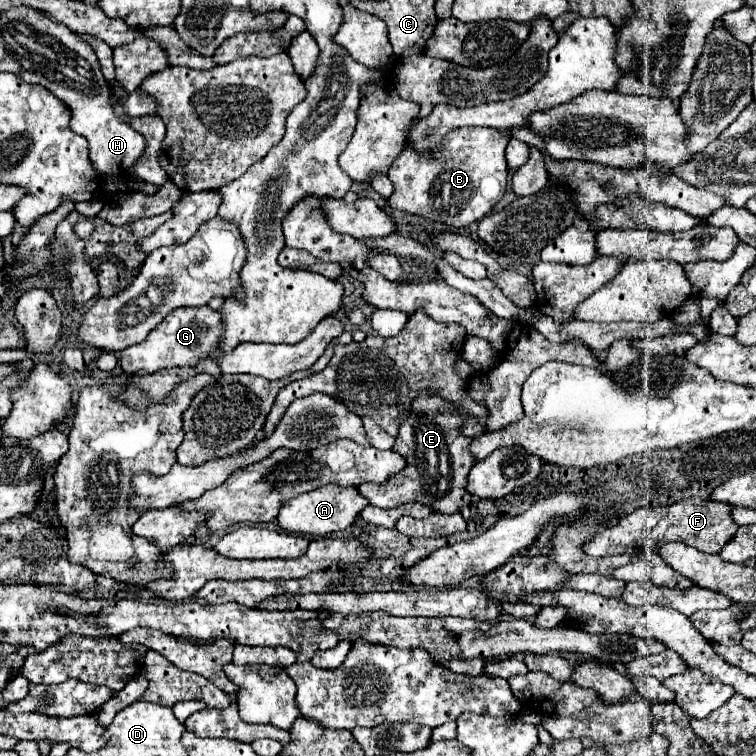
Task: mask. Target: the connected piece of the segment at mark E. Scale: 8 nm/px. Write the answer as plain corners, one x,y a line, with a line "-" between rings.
420,394
412,404
412,412
402,420
394,444
394,450
406,458
408,466
404,468
404,472
396,474
382,486
358,486
360,494
378,508
396,508
400,504
420,502
440,514
460,512
460,508
464,504
470,504
472,498
466,492
466,476
474,466
474,458
468,450
472,438
466,438
458,430
464,418
470,416
466,412
460,412
456,404
440,398
438,394

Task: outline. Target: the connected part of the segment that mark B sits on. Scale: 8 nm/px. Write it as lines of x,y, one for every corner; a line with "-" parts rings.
456,128
456,132
448,134
444,148
440,148
436,156
418,154
406,144
404,152
400,152
388,170
388,178
394,184
394,194
388,198
388,204
394,210
418,214
430,222
466,228
490,214
506,192
508,166
504,148
510,134
496,132
496,128

